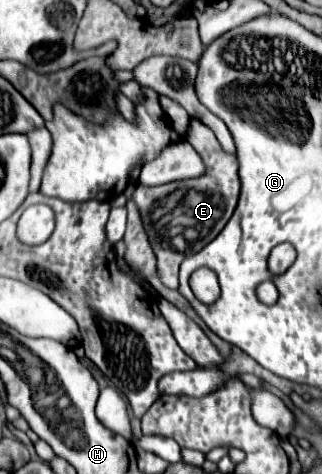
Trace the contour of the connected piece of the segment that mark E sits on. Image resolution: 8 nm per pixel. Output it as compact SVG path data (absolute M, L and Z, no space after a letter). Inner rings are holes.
M191 120L185 138L205 158L205 164L209 166L209 174L193 178L193 180L177 182L177 192L175 192L173 184L157 186L157 188L135 184L135 194L133 194L133 200L141 212L141 218L143 218L143 226L147 230L149 240L151 240L153 252L157 256L157 268L159 268L161 282L169 288L179 286L177 272L179 272L179 264L185 258L185 252L189 250L189 246L195 244L195 252L199 252L203 246L207 246L223 230L223 226L231 218L231 214L237 206L237 198L239 198L237 158L233 154L227 154L221 150L211 128L207 128L199 120ZM167 196L169 198L173 196L175 202L171 202L171 204L175 204L173 206L175 212L171 212L171 218L161 218L163 212L169 210L165 206Z

